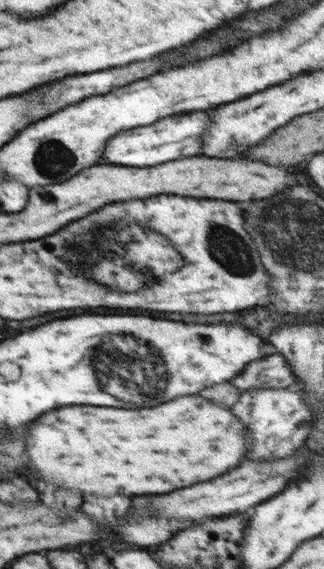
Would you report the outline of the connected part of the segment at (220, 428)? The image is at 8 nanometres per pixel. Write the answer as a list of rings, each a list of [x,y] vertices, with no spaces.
[[[181,396],[181,398],[175,398],[175,400],[169,400],[165,404],[155,404],[155,408],[147,408],[147,410],[125,410],[136,408],[85,408],[85,406],[67,406],[67,408],[59,408],[59,410],[53,410],[53,412],[47,412],[43,414],[35,426],[31,428],[31,434],[27,438],[27,454],[29,454],[29,470],[31,470],[31,476],[33,478],[45,478],[45,480],[51,480],[55,482],[57,486],[63,486],[63,488],[69,488],[71,490],[79,490],[79,492],[87,492],[87,494],[99,494],[99,496],[105,496],[107,492],[123,492],[123,494],[167,494],[175,488],[185,488],[185,486],[191,486],[191,484],[197,484],[197,482],[205,482],[205,480],[211,480],[211,478],[217,478],[221,474],[225,474],[227,470],[235,468],[243,458],[245,454],[249,452],[247,446],[247,438],[245,438],[245,426],[235,418],[235,414],[229,410],[229,408],[223,408],[223,406],[217,406],[201,396]]]

